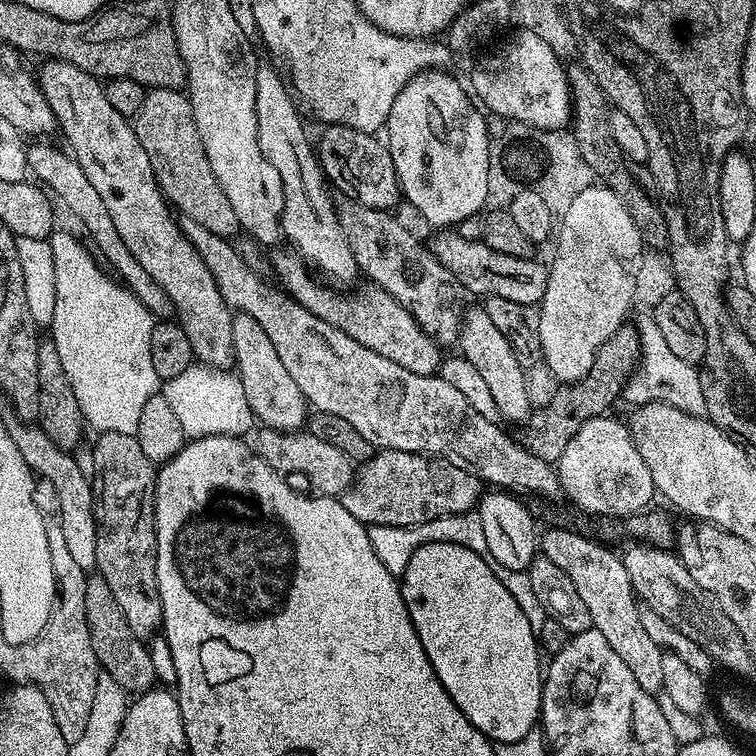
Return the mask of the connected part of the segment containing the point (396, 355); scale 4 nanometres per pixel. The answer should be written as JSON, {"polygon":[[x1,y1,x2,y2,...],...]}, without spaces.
{"polygon":[[292,250,274,253,272,268,280,275,279,283,292,299,306,310,310,310,310,314,350,334,354,342,362,342,362,346,374,350,374,354,382,354,382,358,390,358,390,362,398,362,398,366,414,370,414,374,435,376,439,373,441,345,437,344,430,334,426,334,420,323,384,288,368,282,365,283,365,288,360,288,357,292,348,292,345,296,327,292,322,285,316,284,315,278,310,274,312,272,309,265]]}

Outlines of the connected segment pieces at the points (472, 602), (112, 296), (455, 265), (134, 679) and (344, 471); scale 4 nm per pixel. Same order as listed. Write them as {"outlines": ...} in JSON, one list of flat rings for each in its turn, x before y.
{"outlines":[[[430,542,418,546,405,566,400,580,400,593,406,602,406,610,414,622,414,630,438,674,438,682,450,694,450,698,466,714,469,722,496,744,518,742,537,727,540,720,542,687,542,649,538,643,537,629,526,622,522,606,498,582,492,564,481,553,454,542]],[[56,230,50,237,50,243,54,252,54,318,50,325,50,339,58,350,58,358,62,358,62,370,66,370,70,386,74,386,74,398,78,398,78,406,89,429,97,428,95,431,100,434,113,432,135,436,142,406,146,406,146,402,150,402,150,398,162,388,162,395,174,410,185,437,244,438,249,435,248,431,253,431,254,417,250,403,247,402,242,382,235,371,194,362,186,366,182,374,177,374,175,378,163,381,162,384,158,374,154,374,154,361,150,359,150,334,154,323,150,310,115,275,107,276,96,265,97,257,91,252,92,257,84,249,82,241,75,240,68,232]],[[440,230,436,237,430,240,430,247,434,258,460,279,465,293,472,292,479,298,497,296,507,298,510,302,539,305,540,299,546,294,548,268,540,265,536,258,518,258,510,254,502,254,498,250,490,250,483,239,467,240,460,230]],[[98,574,89,575,86,582,86,622,90,626,90,642,94,646,94,654,98,658,102,672,114,678,118,686,128,694,139,694,148,691,157,683,154,665,150,662,150,654,145,641,130,630,130,622,126,622,126,614,122,614,122,606,118,606,110,586,106,586,106,578]],[[261,427,255,433,254,451,263,458,274,471,281,474,293,472,296,476,305,476,312,483,311,491,321,496,333,498,343,497,344,492,354,479,354,462,342,450,330,446,330,442,322,442,322,438,314,438,307,430,284,431]]]}

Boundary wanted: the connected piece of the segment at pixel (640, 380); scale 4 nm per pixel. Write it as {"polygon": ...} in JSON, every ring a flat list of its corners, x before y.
{"polygon":[[651,315,637,319,635,326,640,335,640,363,638,370,633,372,624,386,623,403,639,406,662,402,683,412,689,412,692,416,704,416,702,382,697,365,682,362,682,358,672,353,665,336,658,331,658,322]]}

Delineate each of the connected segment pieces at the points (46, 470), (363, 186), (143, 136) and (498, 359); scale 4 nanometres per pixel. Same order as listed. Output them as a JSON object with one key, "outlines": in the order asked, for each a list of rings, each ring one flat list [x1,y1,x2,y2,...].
{"outlines":[[[5,411,2,423,14,438,14,446,18,446,18,454,28,463,29,468,39,479,51,482,58,493,58,506,62,518,62,535,71,556,78,561,78,566,86,570,96,566,96,505,94,503,94,484,91,479,84,477,78,461,72,457,71,451,58,447,52,439,44,433,43,428,32,422,25,422,15,412]],[[329,124,323,130,320,144,318,142,318,157,331,187,336,187,341,197,371,208,395,209,395,204,401,203,402,193,387,143,373,133,354,130,345,124]],[[178,88,148,90,134,117,134,127,138,142,142,142,142,150,146,150,146,158,150,158,156,183,160,185,169,205,181,217,198,222,198,226,206,226,210,234,235,237,235,232,241,231,238,217,222,186,218,186,214,170,210,170,210,158,206,158,206,150,194,120,192,103,188,101,187,95]],[[483,306,469,307,465,311,458,348,464,359,470,362,470,366,474,366,478,374,482,374,486,386,494,394,494,402,498,406,500,416,508,420,527,421,534,404,528,401,528,380,524,377,527,376,526,369,520,365,518,358,514,358,510,342,502,338,498,326,494,326,494,321]]]}

